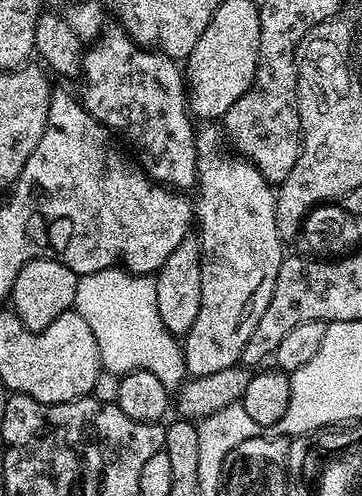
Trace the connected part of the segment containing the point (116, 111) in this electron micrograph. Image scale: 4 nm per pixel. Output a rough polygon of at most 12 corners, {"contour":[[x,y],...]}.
{"contour":[[107,23],[82,105],[155,184],[193,189],[183,69]]}

